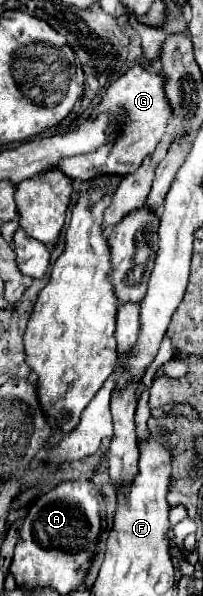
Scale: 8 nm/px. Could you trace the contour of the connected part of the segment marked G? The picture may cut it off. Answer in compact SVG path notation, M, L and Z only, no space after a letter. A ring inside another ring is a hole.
M138 63L134 67L130 67L122 77L118 77L106 91L106 97L102 97L100 105L94 107L92 117L96 117L98 113L114 113L120 115L118 119L122 121L116 137L100 147L94 153L88 155L74 155L74 157L66 157L62 159L56 169L60 169L62 173L66 173L70 179L94 179L98 175L128 175L134 173L140 165L142 159L152 155L156 145L160 143L160 139L166 133L166 125L168 119L172 117L172 105L166 97L164 91L166 85L166 75L158 73L158 71L150 71L148 63ZM122 109L122 111L116 111Z

